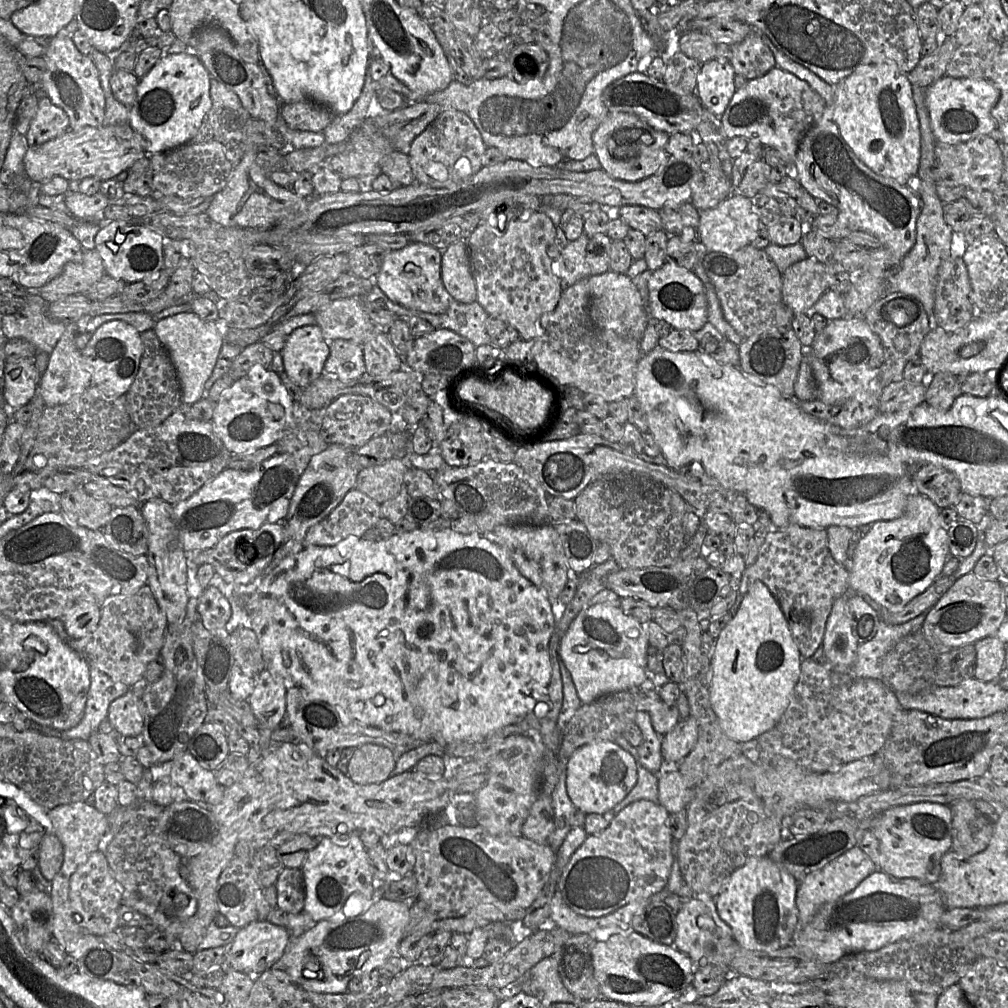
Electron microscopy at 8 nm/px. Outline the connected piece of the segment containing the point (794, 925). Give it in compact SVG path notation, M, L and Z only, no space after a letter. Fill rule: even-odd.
M768 854L751 857L745 864L731 873L715 898L717 913L733 932L735 943L753 951L767 952L788 947L798 930L798 908L796 895L798 882L783 867L772 861Z

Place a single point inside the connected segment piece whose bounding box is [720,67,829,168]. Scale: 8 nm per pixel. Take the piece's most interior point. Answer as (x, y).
(777, 109)

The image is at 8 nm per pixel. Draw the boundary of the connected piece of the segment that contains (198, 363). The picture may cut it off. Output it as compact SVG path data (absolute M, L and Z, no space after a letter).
M193 312L180 313L155 323L154 332L167 350L181 388L181 404L192 405L203 398L205 384L212 374L223 346L223 331L216 322L201 319Z

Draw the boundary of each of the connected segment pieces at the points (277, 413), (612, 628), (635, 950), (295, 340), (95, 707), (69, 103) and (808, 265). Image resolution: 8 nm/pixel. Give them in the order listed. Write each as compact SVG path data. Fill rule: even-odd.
M256 365L220 395L212 418L213 432L232 455L251 454L279 441L287 429L288 417L292 417L292 405L294 401L279 374Z
M596 604L583 610L562 635L559 656L571 674L581 704L589 704L610 693L637 690L648 677L648 640L641 623L625 615L619 606Z
M634 930L598 940L592 950L592 962L602 997L627 1005L670 1005L692 990L697 969L691 958L674 945L654 942Z
M318 325L304 326L287 337L281 353L284 372L305 389L324 373L330 343L323 337Z
M90 667L90 680L84 714L75 727L61 731L32 720L29 730L34 730L50 737L60 737L65 740L88 740L93 733L98 731L101 722L106 719L111 702L133 689L133 686L129 687L122 682L114 681L94 667Z
M56 39L52 51L46 57L46 73L43 80L48 97L60 107L67 116L71 130L101 130L106 128L106 104L99 73L93 58L82 54L71 39Z
M805 260L782 271L782 295L794 316L811 314L813 305L836 283L838 268Z

